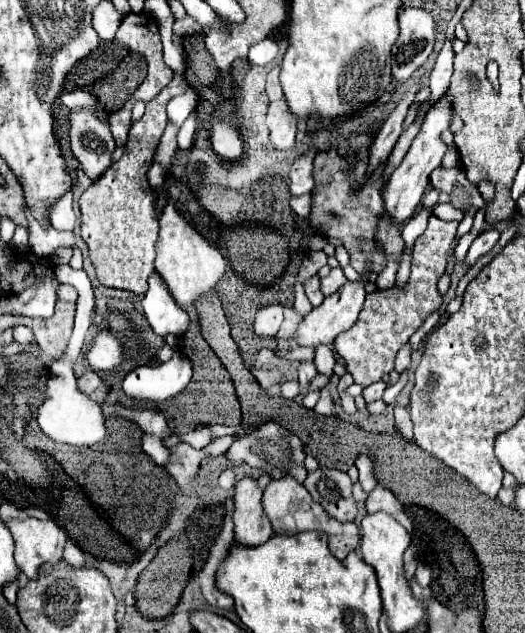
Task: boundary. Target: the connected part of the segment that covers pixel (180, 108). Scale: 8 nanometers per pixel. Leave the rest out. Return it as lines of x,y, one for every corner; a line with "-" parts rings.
186,91
184,95
178,95
174,99
168,101
168,121
174,123
176,127
182,127
182,123
186,121
186,117
194,111
196,107
196,101
198,101
198,95
194,91

